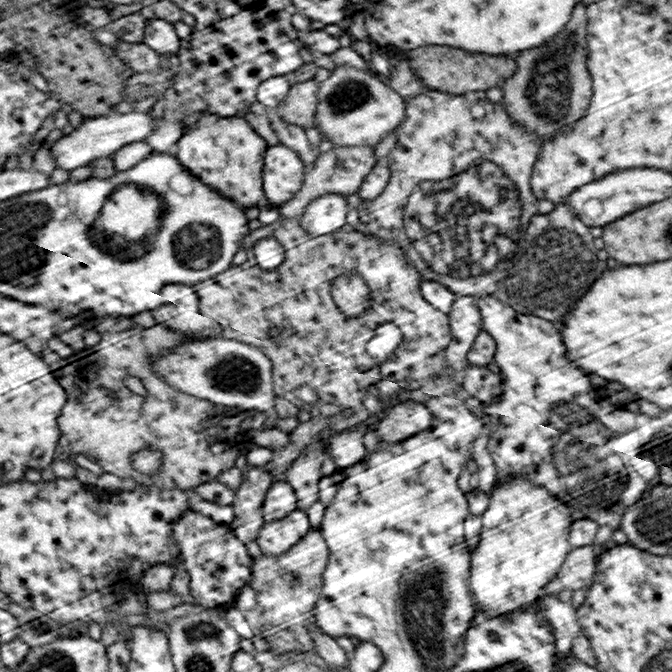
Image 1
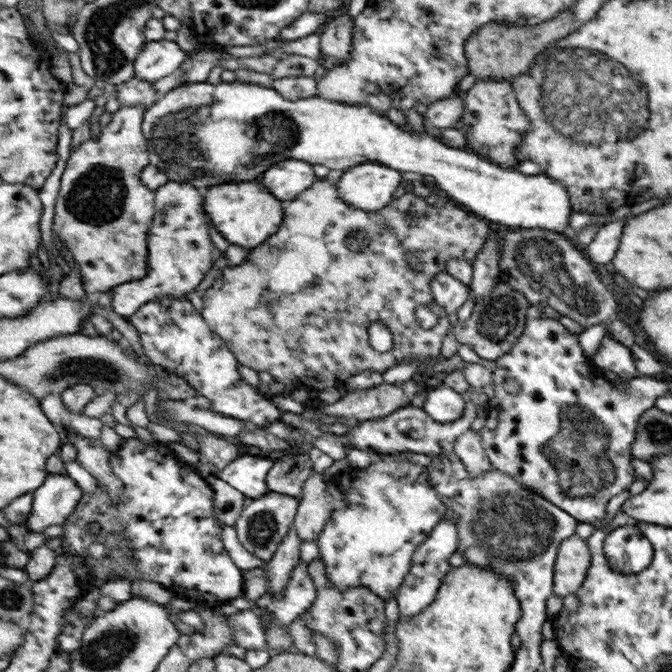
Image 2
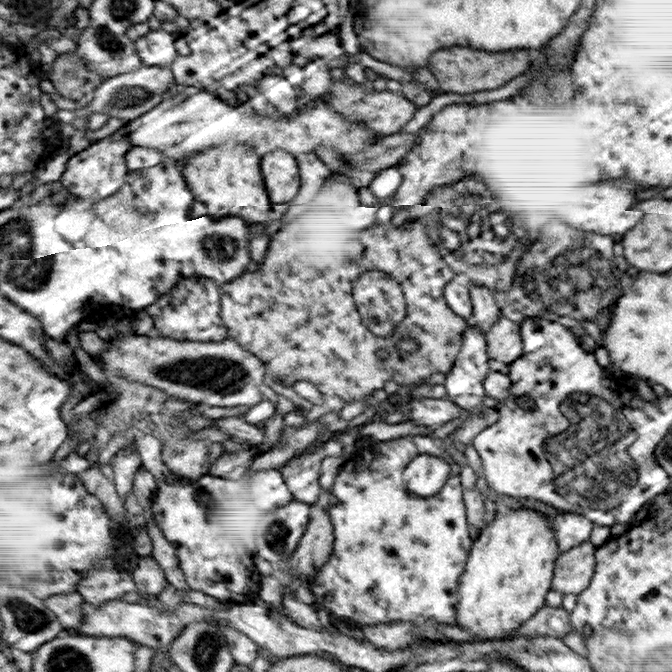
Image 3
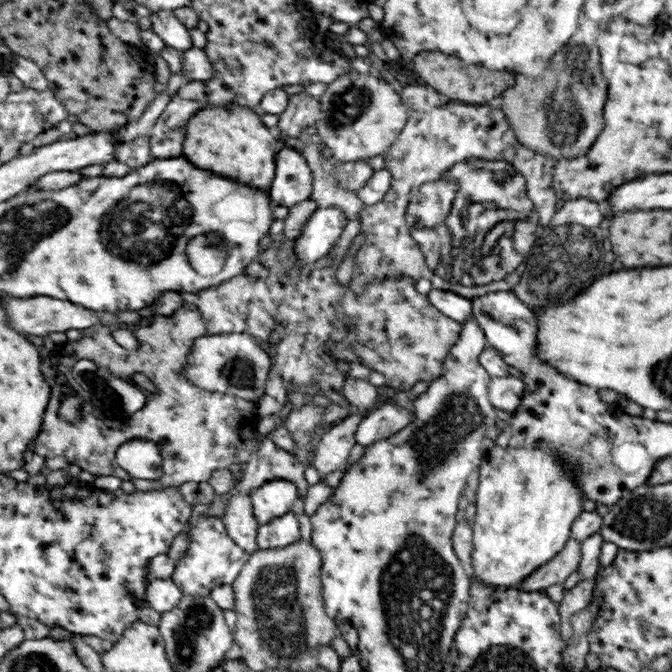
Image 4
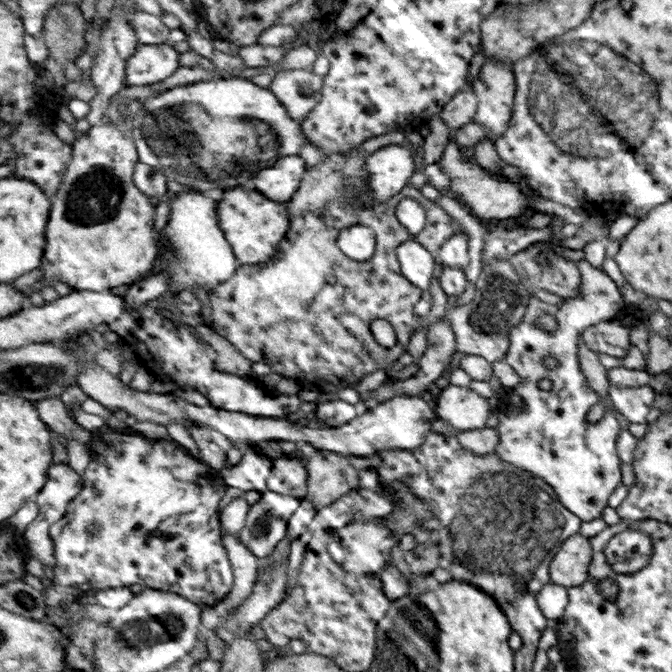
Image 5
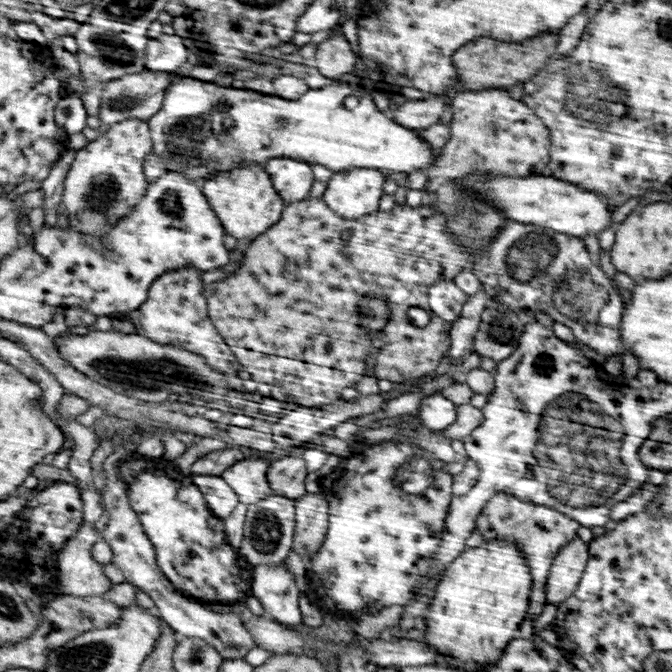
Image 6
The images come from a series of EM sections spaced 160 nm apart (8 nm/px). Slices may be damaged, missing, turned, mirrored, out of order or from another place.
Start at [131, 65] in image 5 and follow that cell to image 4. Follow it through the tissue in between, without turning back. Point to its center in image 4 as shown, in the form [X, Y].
[166, 24]

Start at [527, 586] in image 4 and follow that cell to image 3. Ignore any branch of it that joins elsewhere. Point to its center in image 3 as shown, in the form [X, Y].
[574, 571]

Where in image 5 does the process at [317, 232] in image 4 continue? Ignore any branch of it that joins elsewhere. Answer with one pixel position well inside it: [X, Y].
[390, 168]

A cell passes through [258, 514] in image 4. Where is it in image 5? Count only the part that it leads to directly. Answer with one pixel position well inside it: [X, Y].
[252, 474]

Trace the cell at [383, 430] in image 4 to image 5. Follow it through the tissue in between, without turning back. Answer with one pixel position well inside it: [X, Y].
[460, 406]

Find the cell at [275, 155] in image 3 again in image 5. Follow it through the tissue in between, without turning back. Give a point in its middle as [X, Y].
[281, 183]

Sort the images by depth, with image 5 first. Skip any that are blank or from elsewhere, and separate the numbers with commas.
5, 2, 6, 3, 1, 4

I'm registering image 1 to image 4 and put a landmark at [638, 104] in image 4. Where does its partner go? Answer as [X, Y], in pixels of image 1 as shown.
[629, 100]

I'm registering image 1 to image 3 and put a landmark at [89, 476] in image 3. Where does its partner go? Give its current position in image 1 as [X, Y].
[87, 481]

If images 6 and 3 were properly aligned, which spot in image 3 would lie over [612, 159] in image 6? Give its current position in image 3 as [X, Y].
[601, 160]

